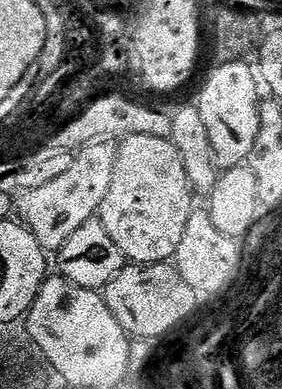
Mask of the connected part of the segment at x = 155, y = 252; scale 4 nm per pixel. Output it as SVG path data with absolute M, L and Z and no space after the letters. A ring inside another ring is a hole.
M130 134L119 143L110 192L100 205L100 223L110 232L125 259L132 264L151 264L175 259L182 232L194 213L182 156L168 138Z

